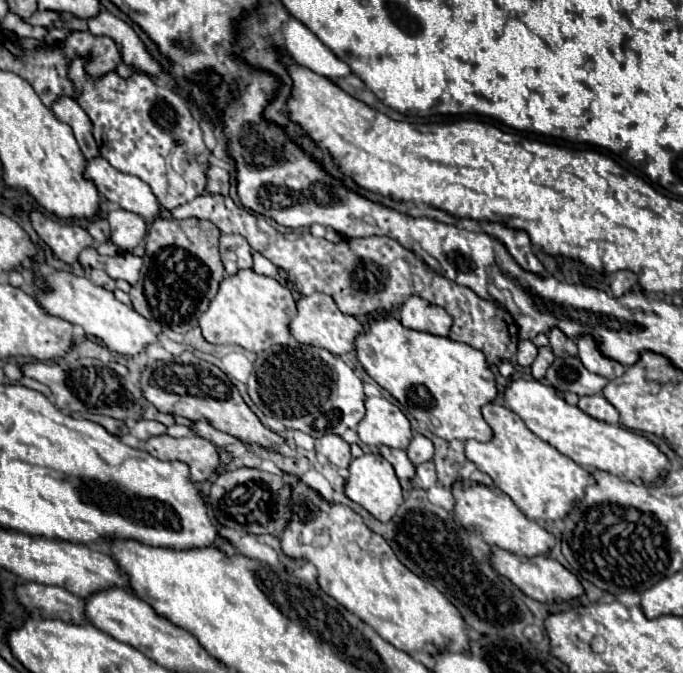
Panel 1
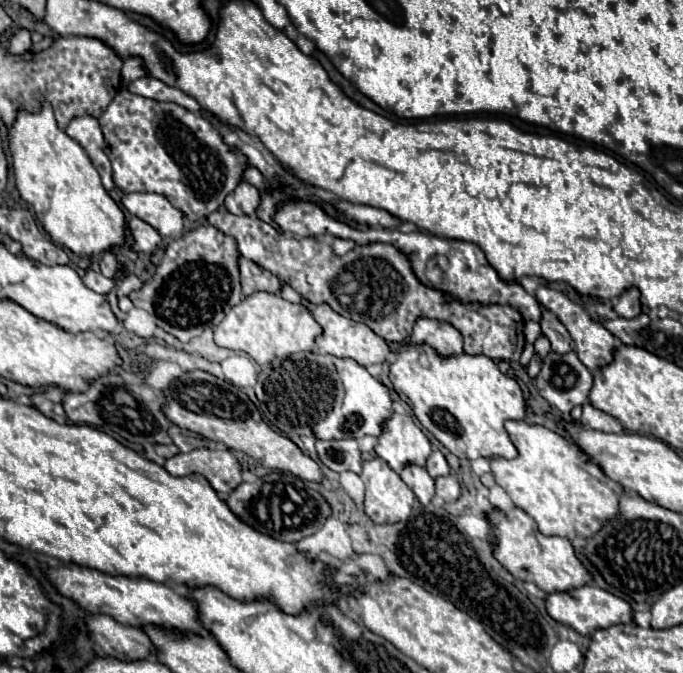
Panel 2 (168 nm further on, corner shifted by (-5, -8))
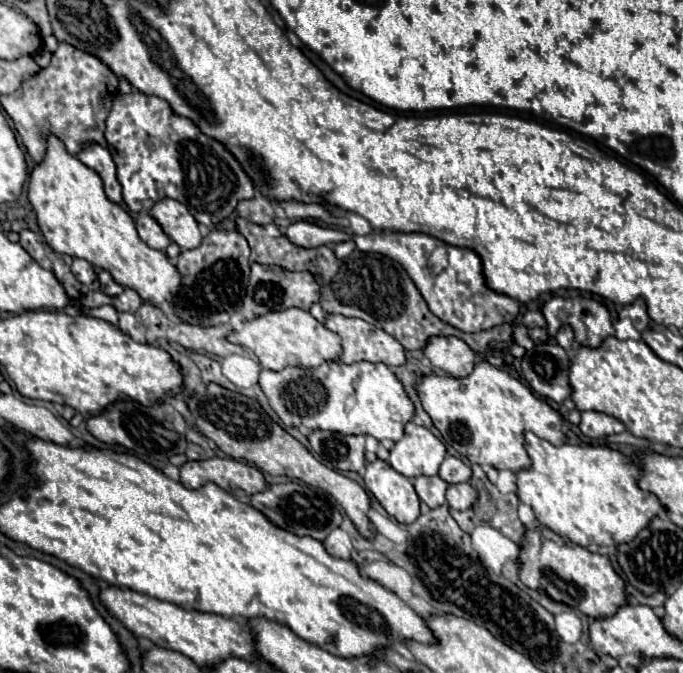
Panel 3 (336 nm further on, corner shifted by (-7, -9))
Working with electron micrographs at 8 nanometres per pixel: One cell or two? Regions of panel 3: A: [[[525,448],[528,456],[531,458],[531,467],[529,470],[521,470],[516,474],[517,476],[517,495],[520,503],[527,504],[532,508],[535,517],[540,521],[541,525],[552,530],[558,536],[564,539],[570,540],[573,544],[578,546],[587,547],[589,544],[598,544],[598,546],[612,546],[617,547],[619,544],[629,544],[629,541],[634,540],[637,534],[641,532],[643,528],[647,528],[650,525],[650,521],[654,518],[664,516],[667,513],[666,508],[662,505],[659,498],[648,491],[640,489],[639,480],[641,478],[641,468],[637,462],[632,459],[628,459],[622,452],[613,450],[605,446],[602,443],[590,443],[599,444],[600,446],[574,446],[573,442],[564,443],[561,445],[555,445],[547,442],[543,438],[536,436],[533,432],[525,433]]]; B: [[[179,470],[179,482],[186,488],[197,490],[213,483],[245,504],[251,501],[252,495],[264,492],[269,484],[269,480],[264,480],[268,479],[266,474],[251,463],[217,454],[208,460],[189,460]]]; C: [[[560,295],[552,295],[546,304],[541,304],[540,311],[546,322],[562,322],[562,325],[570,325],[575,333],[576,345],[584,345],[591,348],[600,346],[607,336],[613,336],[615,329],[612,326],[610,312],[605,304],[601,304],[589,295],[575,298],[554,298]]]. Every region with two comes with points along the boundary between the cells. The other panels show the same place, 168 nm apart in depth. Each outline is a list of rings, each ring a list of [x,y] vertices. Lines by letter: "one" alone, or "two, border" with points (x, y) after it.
A: one
B: one
C: one

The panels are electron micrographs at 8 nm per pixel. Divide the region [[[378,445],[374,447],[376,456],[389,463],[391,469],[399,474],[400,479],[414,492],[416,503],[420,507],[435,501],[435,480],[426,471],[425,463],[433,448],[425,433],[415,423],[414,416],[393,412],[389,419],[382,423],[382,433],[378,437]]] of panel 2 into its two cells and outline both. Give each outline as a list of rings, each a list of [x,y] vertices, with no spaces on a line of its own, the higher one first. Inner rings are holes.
[[[393,412],[382,423],[382,433],[374,447],[376,456],[389,463],[399,474],[409,464],[425,466],[433,448],[425,433],[415,423],[414,416]]]
[[[409,464],[401,469],[399,477],[414,492],[416,503],[420,507],[435,501],[435,480],[426,471],[425,466]]]

